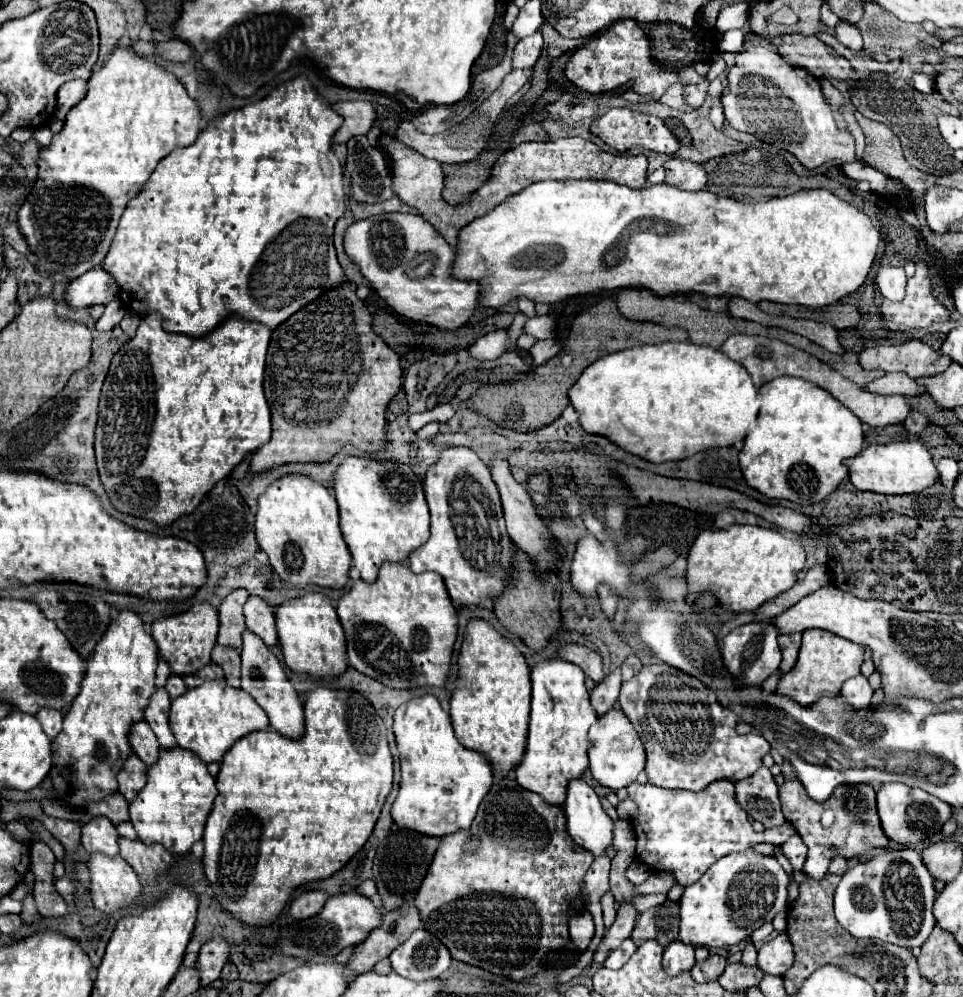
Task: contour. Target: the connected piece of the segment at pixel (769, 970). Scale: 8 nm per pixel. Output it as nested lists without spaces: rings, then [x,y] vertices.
[[[779,934],[773,940],[763,942],[763,946],[757,950],[757,966],[765,974],[783,976],[791,964],[793,964],[793,946],[787,934]]]

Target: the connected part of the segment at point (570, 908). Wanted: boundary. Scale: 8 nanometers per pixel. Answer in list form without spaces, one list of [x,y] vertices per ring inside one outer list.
[[[507,778],[507,780],[495,782],[491,786],[491,792],[483,798],[483,802],[479,806],[479,812],[477,812],[475,820],[473,820],[473,826],[469,830],[457,830],[455,834],[447,834],[445,838],[441,838],[441,848],[437,848],[437,856],[433,858],[433,864],[429,866],[429,872],[427,872],[419,892],[415,896],[415,906],[421,912],[423,928],[433,932],[439,940],[443,940],[443,944],[447,944],[447,948],[449,948],[449,952],[451,952],[451,956],[455,960],[461,960],[461,962],[467,962],[467,964],[473,964],[473,966],[481,966],[481,968],[485,968],[489,972],[503,974],[503,976],[509,976],[513,980],[523,980],[523,978],[533,976],[535,972],[539,972],[539,968],[541,968],[539,964],[543,960],[543,954],[547,954],[549,950],[561,948],[563,938],[569,936],[569,930],[567,930],[569,920],[567,918],[585,912],[585,908],[581,908],[579,884],[583,882],[583,876],[589,870],[591,862],[593,862],[593,854],[575,850],[573,838],[565,832],[565,814],[563,814],[563,810],[559,806],[547,804],[545,800],[541,800],[539,794],[521,788],[513,778]]]

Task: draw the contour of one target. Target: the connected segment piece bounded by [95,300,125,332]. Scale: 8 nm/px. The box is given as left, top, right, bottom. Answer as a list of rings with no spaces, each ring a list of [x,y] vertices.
[[[113,300],[111,304],[105,306],[105,312],[103,312],[103,316],[97,320],[95,326],[97,326],[97,330],[101,330],[101,332],[111,330],[113,326],[117,326],[117,324],[123,320],[123,316],[125,316],[123,304],[121,304],[119,300]]]

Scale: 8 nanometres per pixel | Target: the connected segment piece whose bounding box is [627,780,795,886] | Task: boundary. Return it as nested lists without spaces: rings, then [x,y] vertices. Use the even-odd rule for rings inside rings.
[[[731,780],[711,782],[701,792],[667,790],[651,782],[633,782],[627,786],[629,798],[637,804],[637,814],[631,818],[631,826],[637,836],[635,854],[653,872],[669,872],[681,886],[697,882],[711,864],[729,852],[749,850],[761,842],[783,844],[795,834],[795,828],[785,822],[765,832],[755,832],[747,814],[735,802]]]

